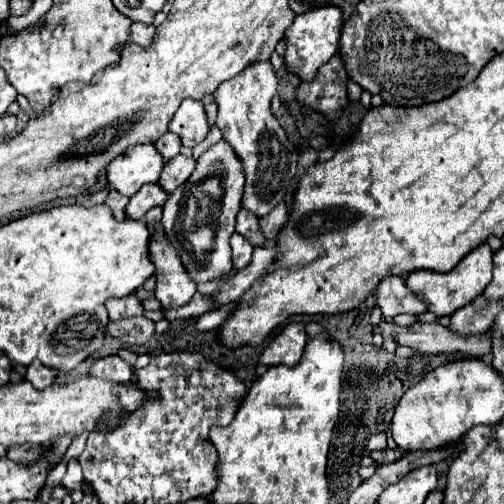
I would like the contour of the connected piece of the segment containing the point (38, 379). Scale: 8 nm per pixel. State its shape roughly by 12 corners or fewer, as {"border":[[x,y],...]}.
{"border":[[32,361],[26,379],[36,389],[46,389],[54,383],[56,371]]}

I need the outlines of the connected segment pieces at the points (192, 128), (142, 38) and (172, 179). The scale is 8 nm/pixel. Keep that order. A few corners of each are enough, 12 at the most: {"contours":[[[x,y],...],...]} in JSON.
{"contours":[[[182,101],[170,131],[194,147],[210,131],[204,103]],[[132,23],[130,41],[148,45],[154,25]],[[178,155],[166,161],[158,185],[172,193],[188,181],[194,157]]]}

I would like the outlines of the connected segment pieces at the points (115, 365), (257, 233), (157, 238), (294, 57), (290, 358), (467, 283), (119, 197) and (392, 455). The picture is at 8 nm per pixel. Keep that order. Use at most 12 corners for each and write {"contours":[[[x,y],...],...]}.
{"contours":[[[118,355],[98,359],[90,373],[130,381],[132,367]],[[240,209],[236,217],[236,231],[254,247],[262,247],[258,217]],[[162,225],[150,243],[156,299],[178,309],[196,293]],[[342,11],[296,15],[284,37],[288,69],[312,81],[338,51]],[[288,323],[264,349],[260,365],[294,367],[308,335]],[[488,243],[452,271],[412,271],[406,287],[438,317],[452,315],[492,281]],[[110,189],[106,205],[118,221],[126,219],[130,201],[116,189]],[[402,449],[372,451],[376,463],[392,463],[406,453]]]}

